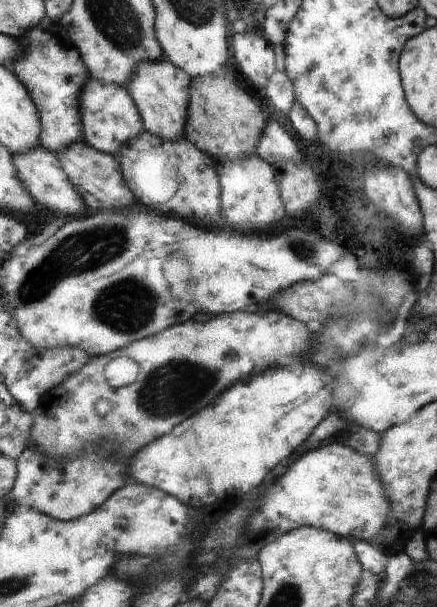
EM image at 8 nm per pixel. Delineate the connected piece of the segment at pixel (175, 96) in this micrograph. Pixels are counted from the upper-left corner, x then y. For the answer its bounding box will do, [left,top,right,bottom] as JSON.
[126,56,191,138]

